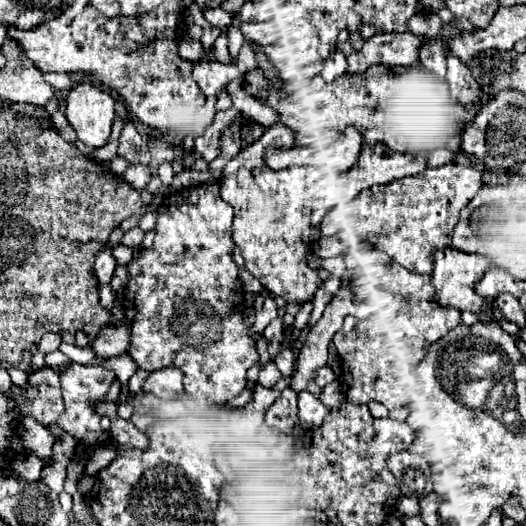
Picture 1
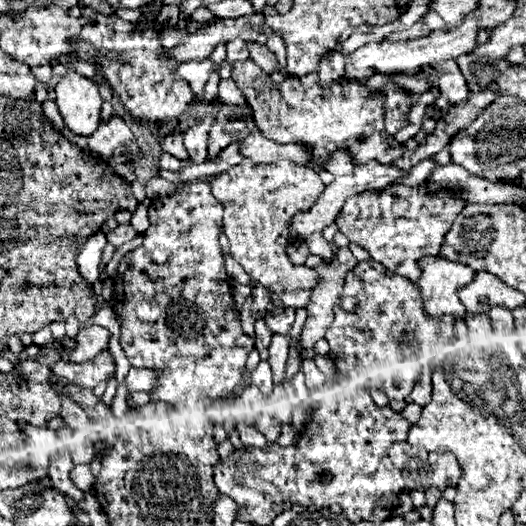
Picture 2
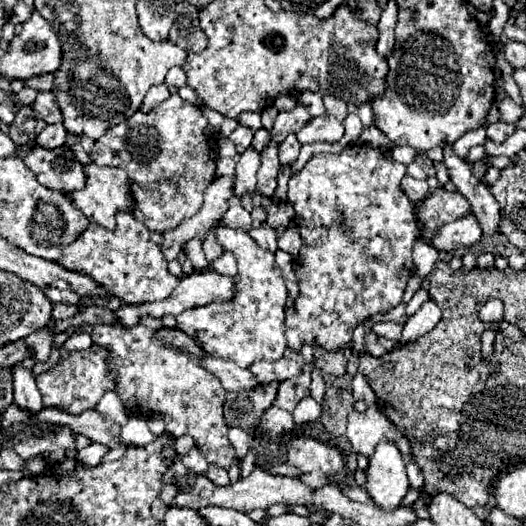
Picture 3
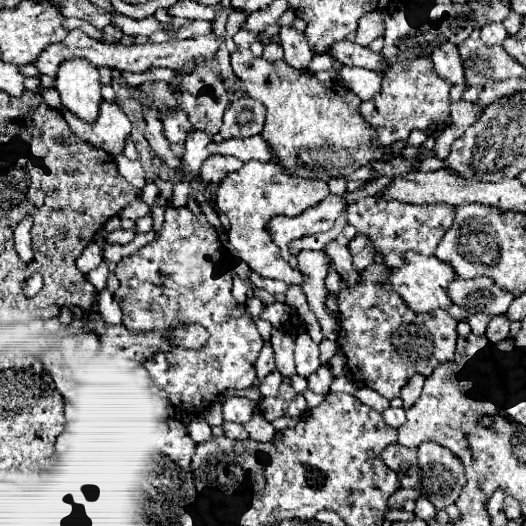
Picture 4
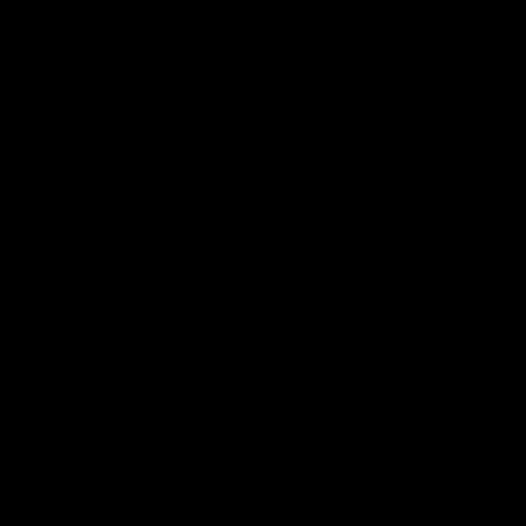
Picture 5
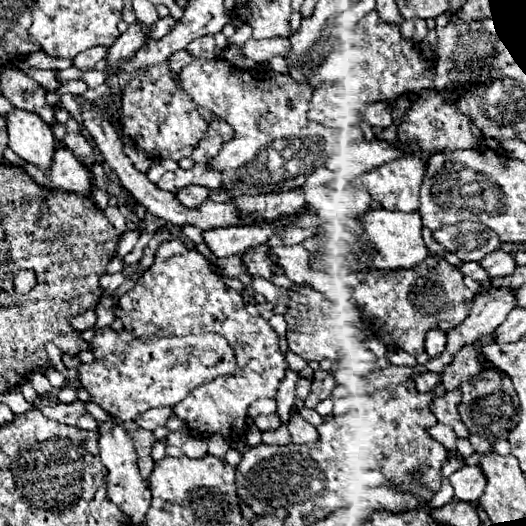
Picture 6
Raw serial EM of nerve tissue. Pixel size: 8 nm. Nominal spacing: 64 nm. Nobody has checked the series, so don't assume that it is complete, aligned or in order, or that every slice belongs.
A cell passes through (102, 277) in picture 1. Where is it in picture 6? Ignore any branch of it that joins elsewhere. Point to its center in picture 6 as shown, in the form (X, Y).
(85, 322)

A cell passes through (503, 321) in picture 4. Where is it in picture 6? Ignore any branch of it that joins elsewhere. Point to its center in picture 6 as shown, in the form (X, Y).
(498, 264)

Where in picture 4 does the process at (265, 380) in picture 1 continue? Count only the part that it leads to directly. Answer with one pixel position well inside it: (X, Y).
(269, 388)

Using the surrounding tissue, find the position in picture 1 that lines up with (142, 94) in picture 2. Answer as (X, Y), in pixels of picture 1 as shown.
(151, 100)

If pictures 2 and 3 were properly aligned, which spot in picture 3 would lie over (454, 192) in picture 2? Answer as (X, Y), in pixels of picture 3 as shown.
(53, 274)

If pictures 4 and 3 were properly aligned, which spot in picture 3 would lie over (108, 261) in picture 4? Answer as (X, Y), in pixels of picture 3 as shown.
(411, 310)

